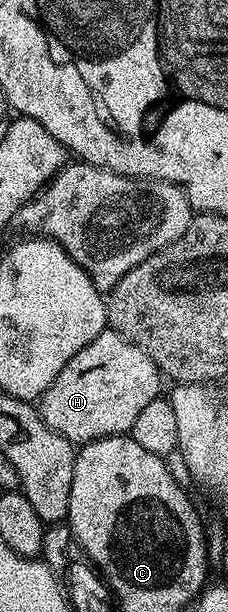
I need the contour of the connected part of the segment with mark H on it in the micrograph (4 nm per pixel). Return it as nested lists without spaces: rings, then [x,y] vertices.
[[[107,328],[87,346],[80,348],[76,356],[67,360],[64,368],[60,368],[56,380],[52,380],[50,387],[42,394],[40,413],[50,429],[64,436],[71,444],[95,442],[97,438],[111,438],[114,434],[125,435],[133,431],[136,416],[140,416],[140,412],[144,412],[144,408],[148,408],[148,404],[159,397],[158,378],[160,379],[158,366],[139,346]]]

